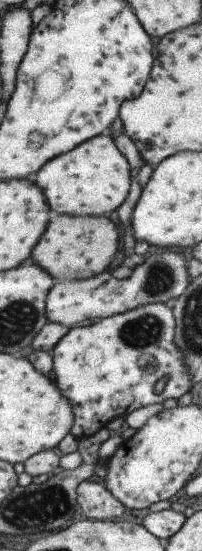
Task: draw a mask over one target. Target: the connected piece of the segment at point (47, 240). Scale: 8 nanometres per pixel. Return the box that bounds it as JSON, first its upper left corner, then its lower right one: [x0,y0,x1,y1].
[30,215,120,281]

